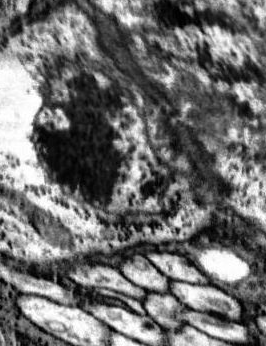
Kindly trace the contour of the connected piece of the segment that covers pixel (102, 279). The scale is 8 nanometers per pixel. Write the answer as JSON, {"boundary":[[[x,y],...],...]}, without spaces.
{"boundary":[[[85,261],[77,267],[73,267],[67,277],[79,285],[79,287],[103,287],[103,289],[113,289],[117,293],[135,297],[141,301],[141,297],[145,297],[145,289],[141,289],[139,285],[129,283],[127,277],[123,277],[119,273],[119,269],[113,269],[111,265],[101,265],[101,263],[91,263]]]}

